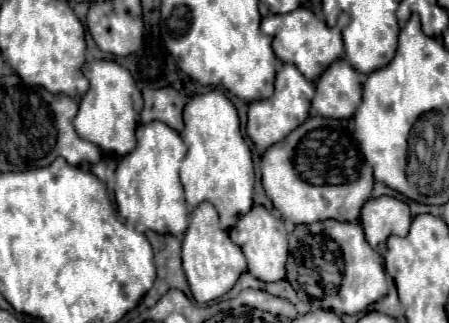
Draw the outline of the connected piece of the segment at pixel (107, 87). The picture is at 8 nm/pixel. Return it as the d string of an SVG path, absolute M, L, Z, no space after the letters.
M95 61L87 63L85 75L91 87L83 95L79 103L79 113L73 119L77 135L119 157L131 153L135 149L135 129L139 125L139 109L141 109L141 99L131 73L115 61Z

